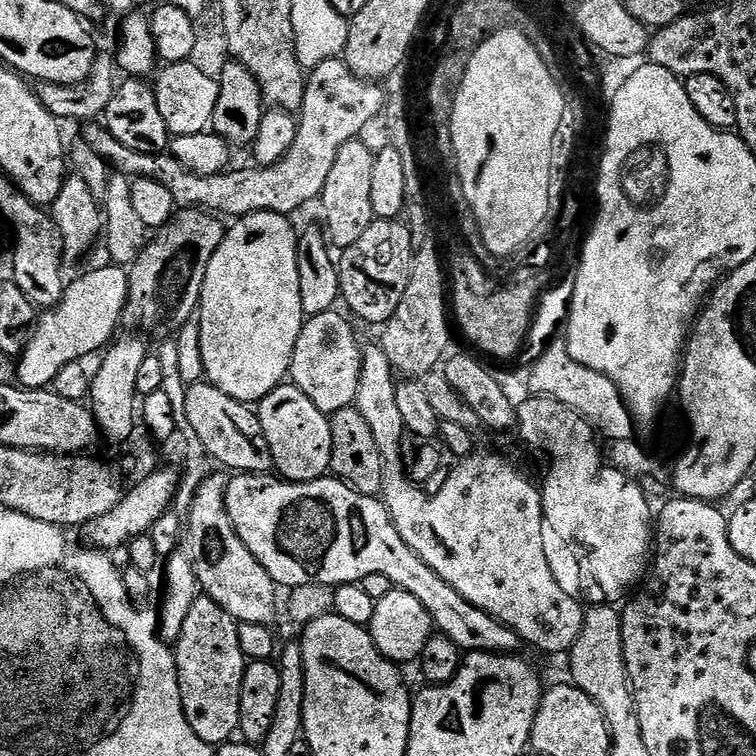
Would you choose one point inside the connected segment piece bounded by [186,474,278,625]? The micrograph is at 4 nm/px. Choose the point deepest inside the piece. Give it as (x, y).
(228, 573)

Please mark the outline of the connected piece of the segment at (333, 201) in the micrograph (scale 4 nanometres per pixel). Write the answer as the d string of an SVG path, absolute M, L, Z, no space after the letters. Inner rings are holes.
M357 138L346 142L342 150L338 150L338 158L334 158L334 170L330 170L330 178L326 178L326 186L322 193L324 200L324 216L328 219L326 235L331 247L343 250L353 246L365 233L374 219L374 206L370 202L370 178L374 170L376 152Z

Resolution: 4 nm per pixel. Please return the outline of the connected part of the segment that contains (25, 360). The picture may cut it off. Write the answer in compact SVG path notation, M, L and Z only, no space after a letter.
M111 262L105 268L96 268L76 281L69 283L64 289L64 299L55 308L49 308L36 321L36 332L22 355L18 358L18 384L25 389L47 389L58 378L58 370L83 361L83 356L92 356L96 351L107 349L117 335L116 327L121 327L124 318L124 307L128 297L129 269Z

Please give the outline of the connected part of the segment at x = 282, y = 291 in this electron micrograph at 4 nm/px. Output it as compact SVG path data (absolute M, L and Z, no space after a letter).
M259 212L249 216L239 217L236 224L227 229L224 234L222 246L214 250L210 258L210 266L206 266L206 282L202 286L200 295L200 307L198 309L198 323L200 326L200 341L202 342L202 366L206 373L207 383L213 384L222 394L239 400L241 404L255 405L266 394L270 394L280 384L285 383L292 366L294 346L298 342L298 334L305 322L305 314L302 310L302 290L298 290L298 258L296 257L297 229L292 229L291 219L277 212Z

